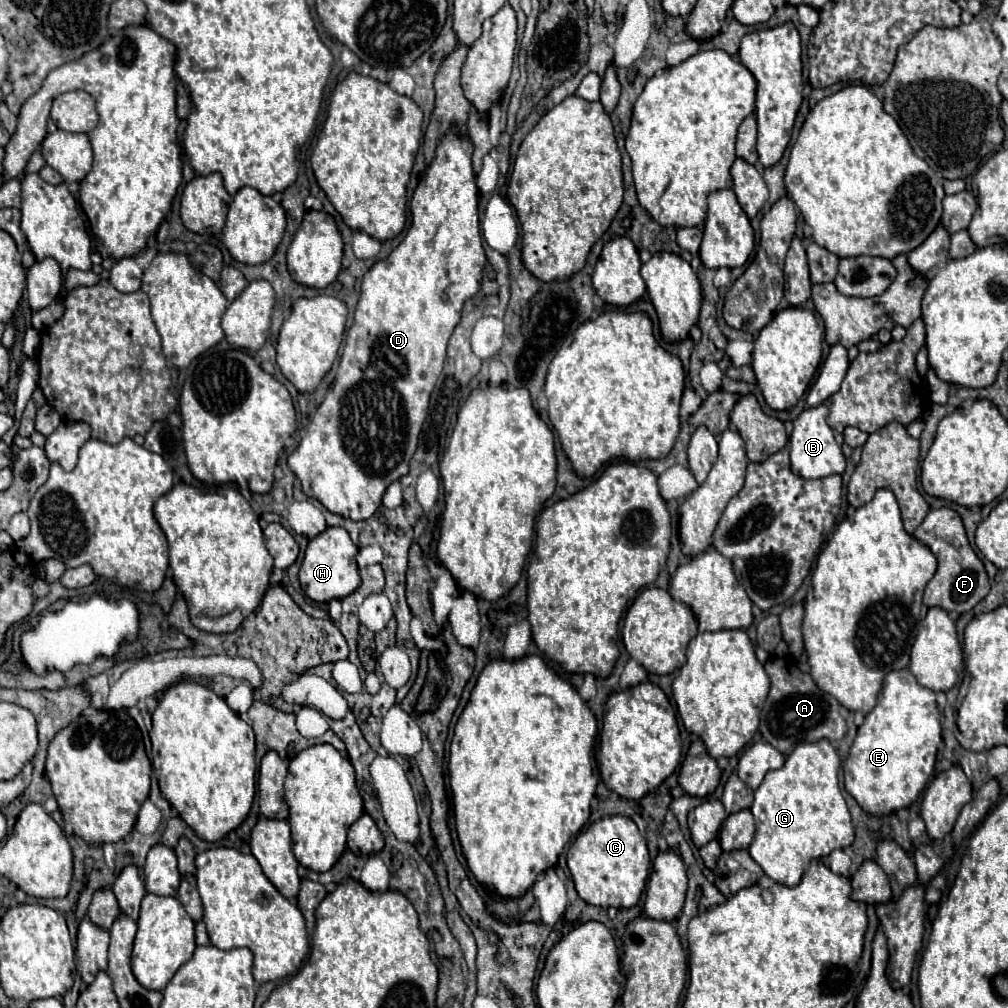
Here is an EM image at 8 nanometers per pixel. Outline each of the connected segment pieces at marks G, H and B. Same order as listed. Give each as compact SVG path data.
M828 740L814 744L798 744L796 750L786 758L784 766L778 770L770 770L764 782L754 790L754 804L750 810L756 820L756 834L748 852L778 884L796 886L812 860L824 858L832 850L848 848L854 842L850 812L838 784L838 768L840 758Z
M326 528L322 534L308 542L302 566L300 566L300 586L308 598L314 602L342 600L350 596L360 586L360 574L356 566L358 548L342 528Z
M820 404L820 406L804 410L794 420L794 430L792 430L788 448L790 448L792 470L794 470L794 474L798 474L802 478L824 478L824 476L832 476L832 474L842 474L846 468L844 454L834 440L832 428L826 424L826 416L828 416L828 408L826 408L826 404Z

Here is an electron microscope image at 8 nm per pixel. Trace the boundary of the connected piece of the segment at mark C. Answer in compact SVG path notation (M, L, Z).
M606 816L582 830L568 850L568 868L580 898L600 908L632 908L646 888L650 854L636 824L626 816Z

